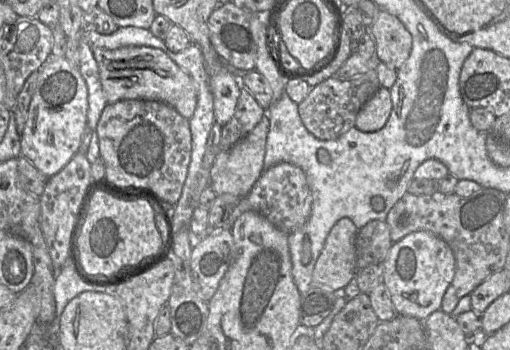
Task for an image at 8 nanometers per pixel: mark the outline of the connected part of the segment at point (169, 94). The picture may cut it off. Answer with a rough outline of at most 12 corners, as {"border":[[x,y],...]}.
{"border":[[91,46],[108,103],[162,101],[190,119],[191,76],[151,46]]}

